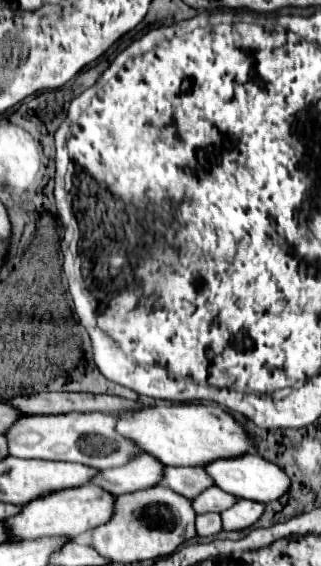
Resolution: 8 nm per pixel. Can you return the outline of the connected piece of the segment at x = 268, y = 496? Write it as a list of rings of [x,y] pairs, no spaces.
[[[245,454],[239,458],[231,458],[231,460],[215,460],[215,462],[207,464],[205,470],[215,480],[215,486],[219,486],[221,490],[227,490],[239,498],[253,500],[253,502],[267,504],[267,502],[279,500],[291,488],[291,478],[277,464],[261,458],[259,454]]]

